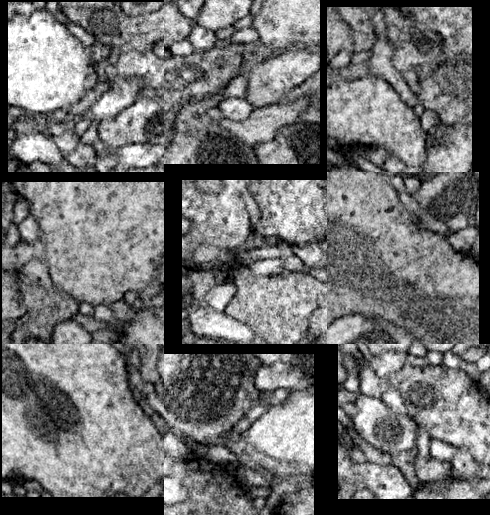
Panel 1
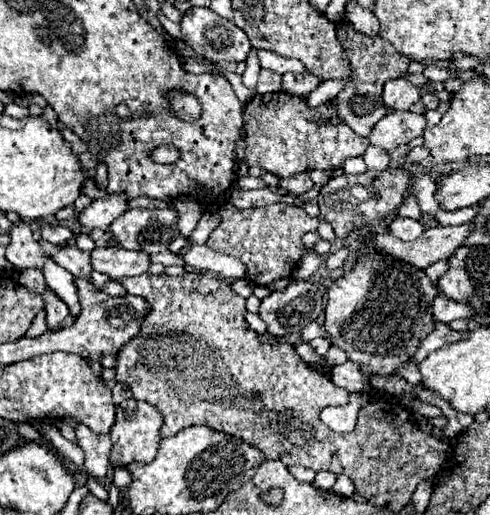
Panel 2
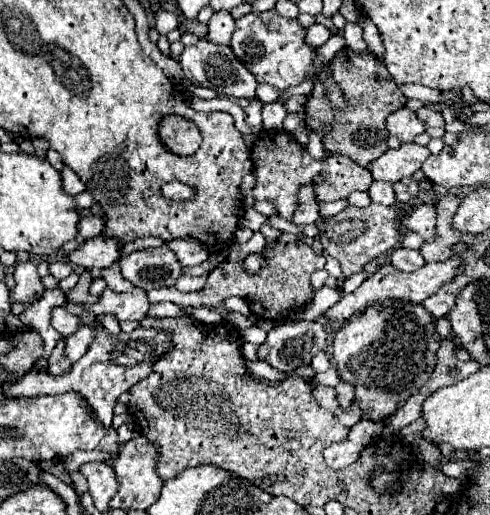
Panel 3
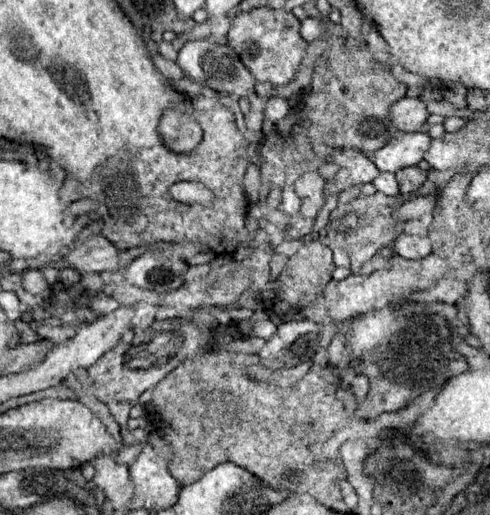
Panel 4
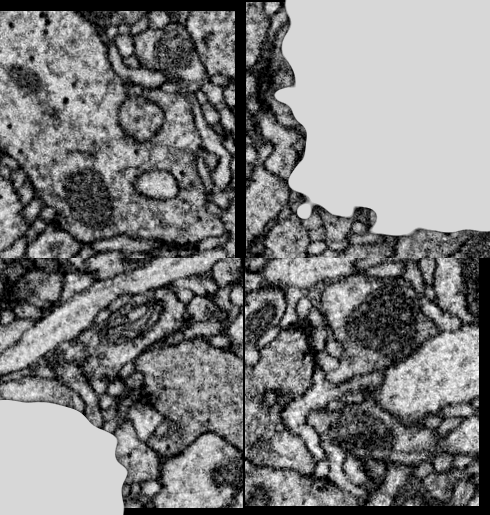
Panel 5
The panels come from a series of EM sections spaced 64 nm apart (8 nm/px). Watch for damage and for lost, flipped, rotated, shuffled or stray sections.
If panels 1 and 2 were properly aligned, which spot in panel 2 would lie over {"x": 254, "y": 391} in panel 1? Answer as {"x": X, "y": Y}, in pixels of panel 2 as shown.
{"x": 431, "y": 322}

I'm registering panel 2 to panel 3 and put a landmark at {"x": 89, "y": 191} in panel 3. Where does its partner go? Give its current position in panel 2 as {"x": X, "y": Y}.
{"x": 86, "y": 153}

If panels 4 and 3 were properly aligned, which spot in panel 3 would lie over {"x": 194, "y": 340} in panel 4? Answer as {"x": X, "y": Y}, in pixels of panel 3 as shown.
{"x": 182, "y": 340}

